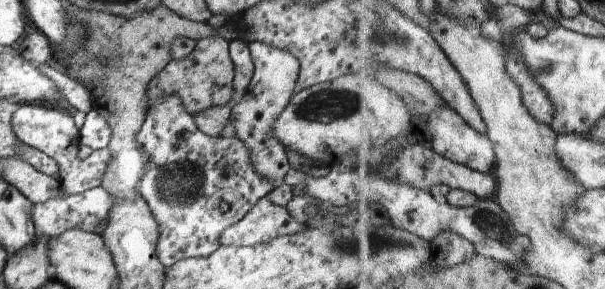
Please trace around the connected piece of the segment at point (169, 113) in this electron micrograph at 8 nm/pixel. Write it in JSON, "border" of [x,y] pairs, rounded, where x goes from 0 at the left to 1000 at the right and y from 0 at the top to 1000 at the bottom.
{"border":[[[271,332],[248,356],[238,426],[225,464],[225,488],[246,543],[228,657],[261,768],[260,886],[274,931],[298,900],[350,882],[365,851],[362,827],[370,792],[397,765],[453,654],[453,633],[425,602],[417,578],[415,533],[398,481],[388,467],[355,478],[334,460],[294,332]]]}

